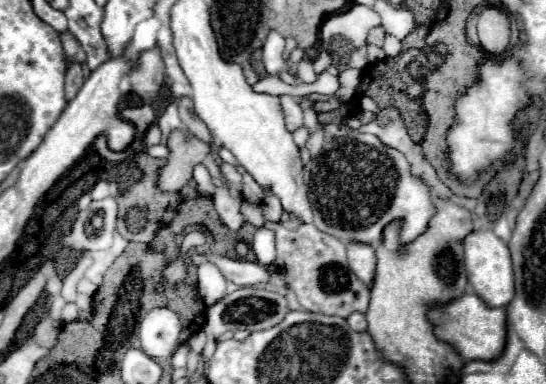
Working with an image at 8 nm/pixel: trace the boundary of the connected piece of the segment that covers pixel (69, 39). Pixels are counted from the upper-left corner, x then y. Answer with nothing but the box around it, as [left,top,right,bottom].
[61,32,85,66]

